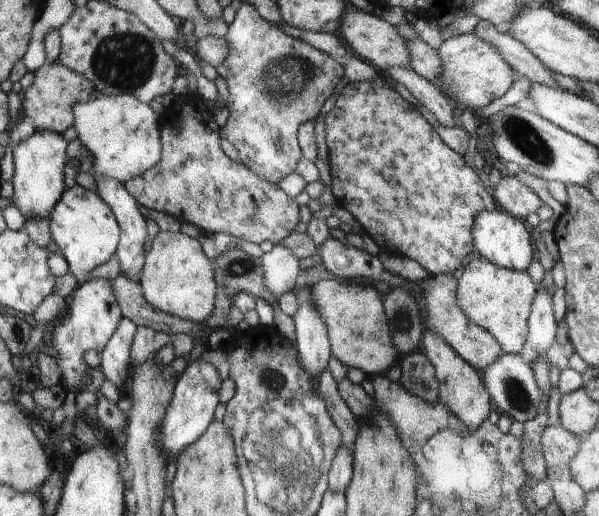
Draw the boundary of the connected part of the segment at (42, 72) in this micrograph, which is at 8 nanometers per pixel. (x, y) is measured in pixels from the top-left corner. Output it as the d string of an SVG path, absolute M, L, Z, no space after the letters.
M60 62L45 63L37 72L33 83L21 94L21 110L25 117L33 119L33 127L36 131L51 131L57 135L65 133L73 126L73 107L77 103L90 101L95 85L85 79L83 75L67 69Z

